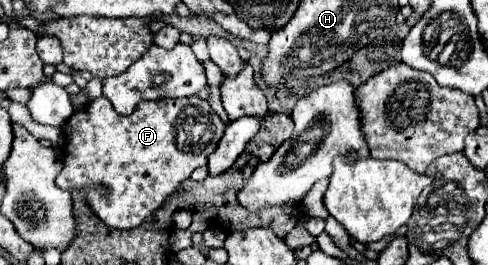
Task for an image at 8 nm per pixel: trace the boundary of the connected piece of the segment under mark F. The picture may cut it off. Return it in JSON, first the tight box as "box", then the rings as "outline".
{"box":[56,96,224,230],"outline":[[[100,96],[88,102],[80,112],[68,120],[68,136],[64,150],[64,168],[56,178],[56,184],[64,190],[82,188],[86,192],[86,202],[94,214],[110,228],[128,230],[140,226],[156,208],[184,182],[190,174],[208,164],[210,152],[218,146],[224,134],[224,124],[218,114],[210,108],[206,100],[198,96],[188,98],[168,98],[140,102],[130,116],[120,116],[108,98]]]}

